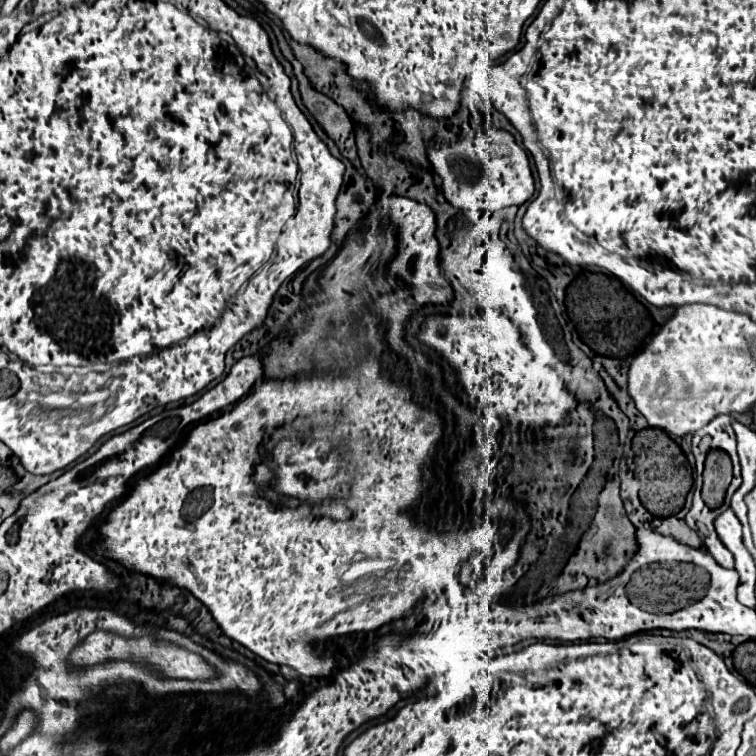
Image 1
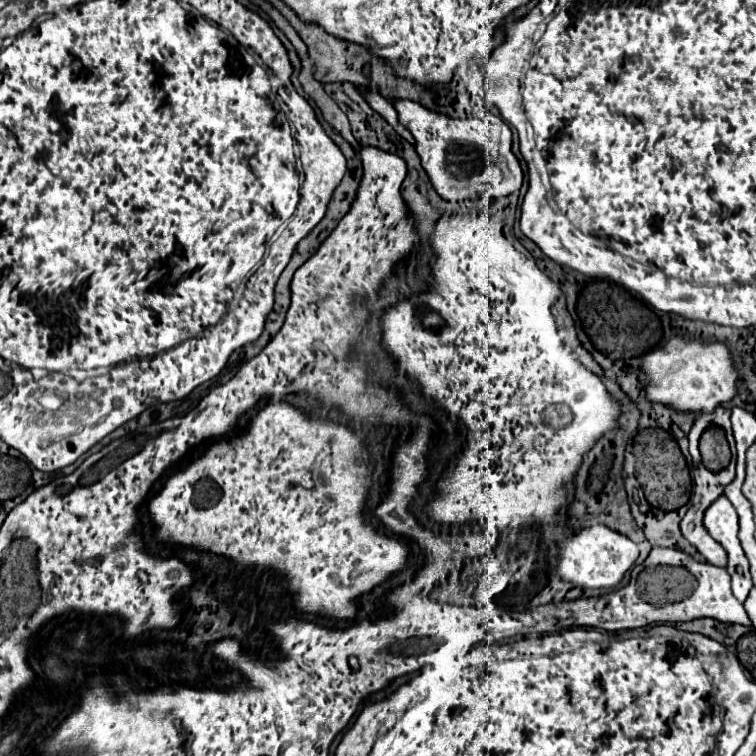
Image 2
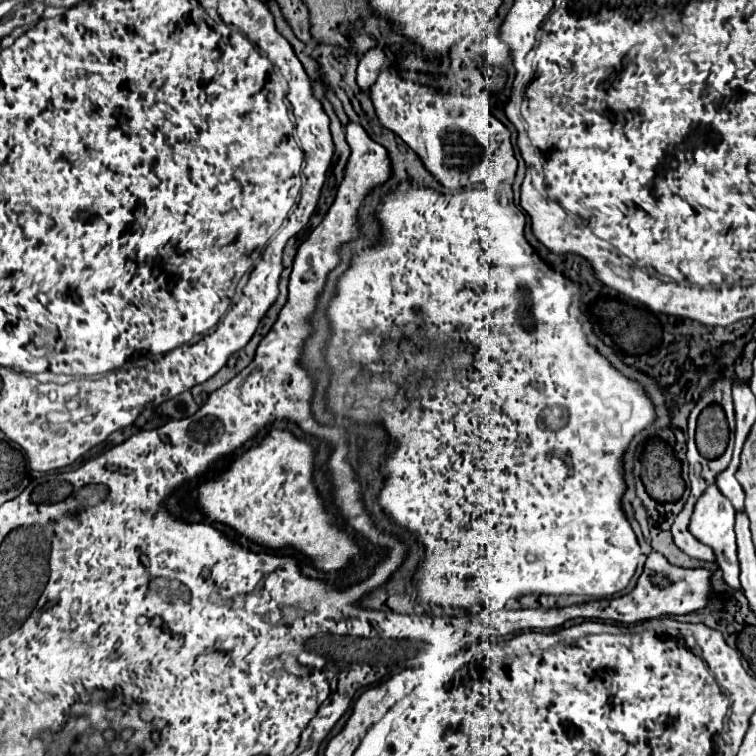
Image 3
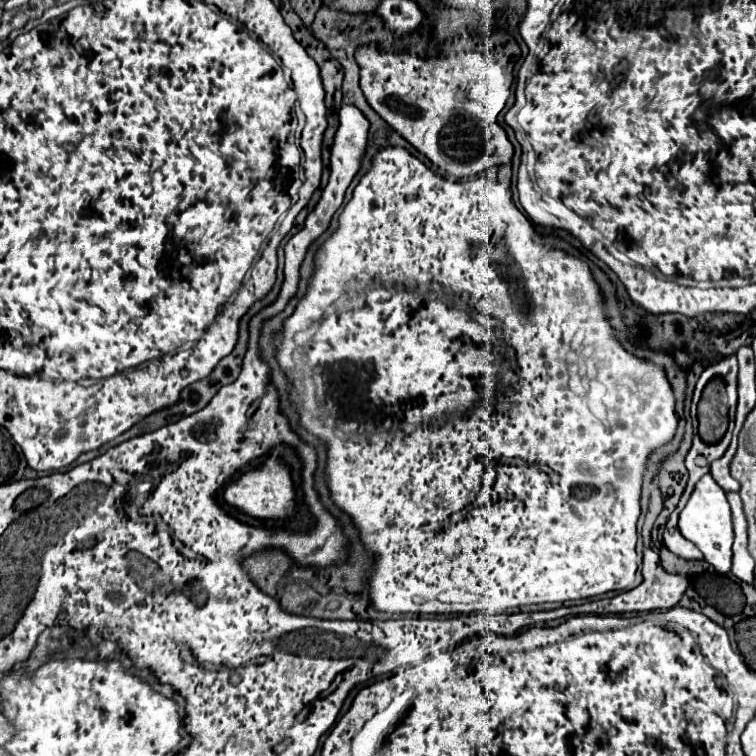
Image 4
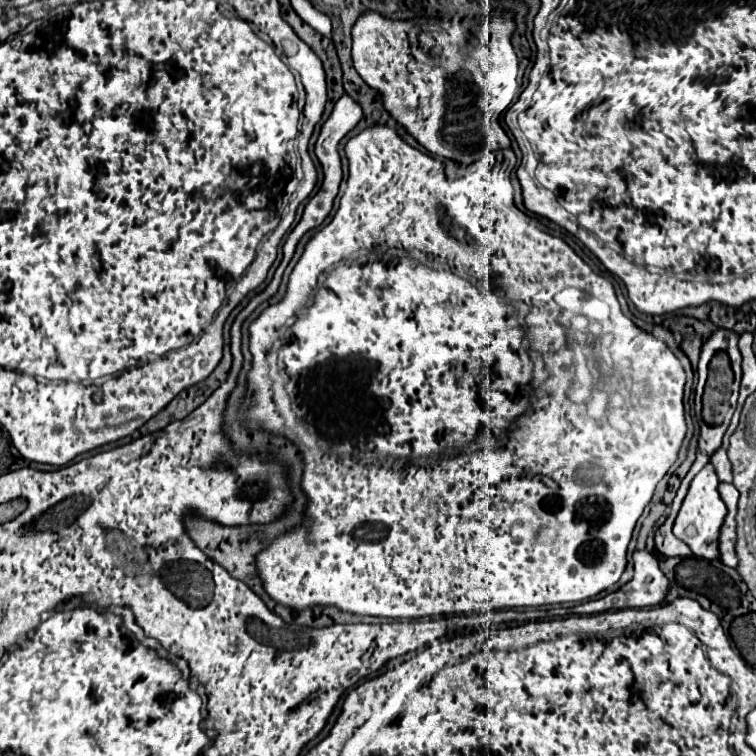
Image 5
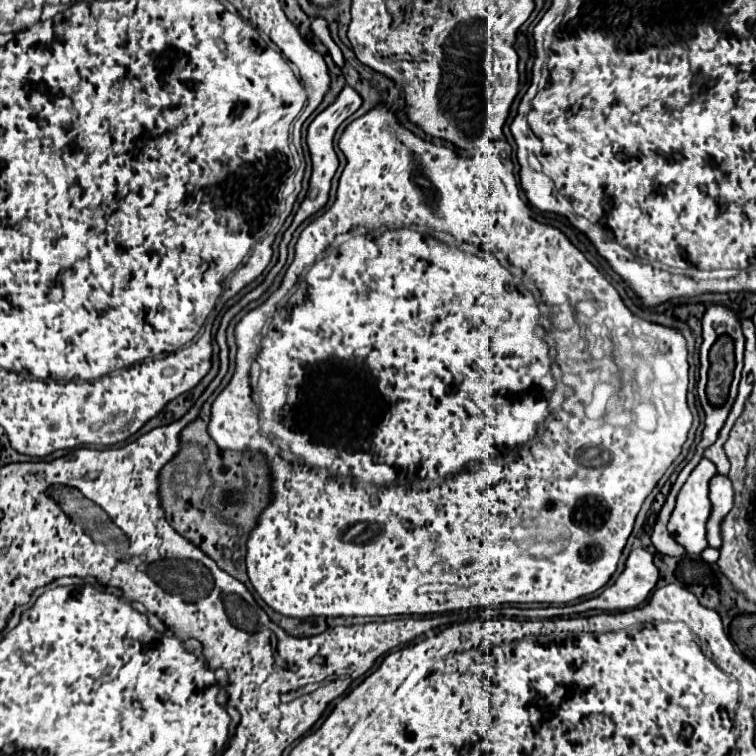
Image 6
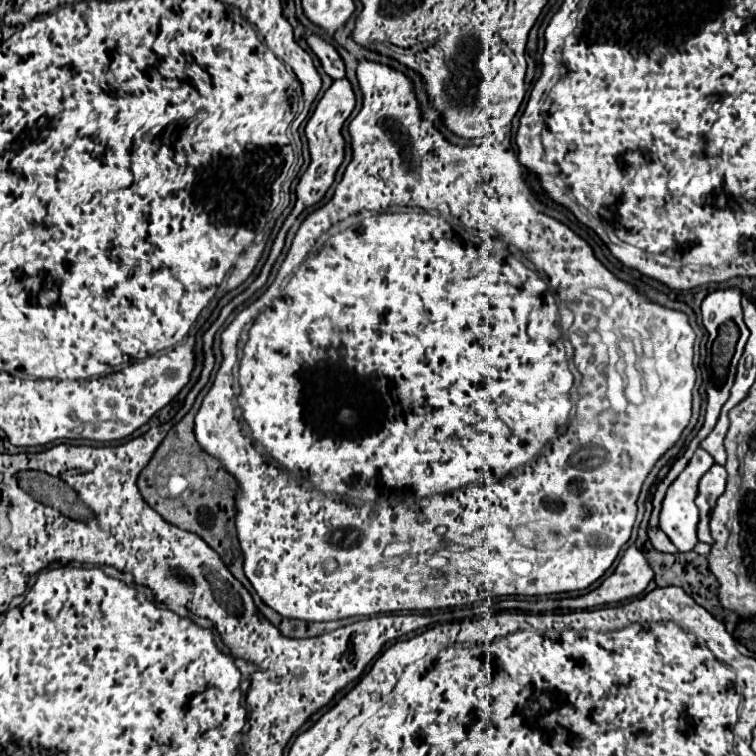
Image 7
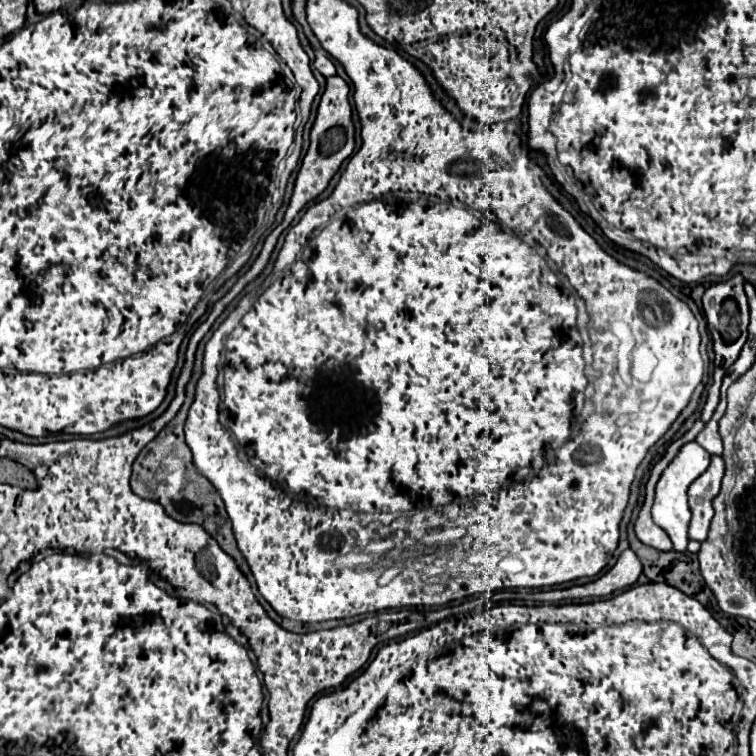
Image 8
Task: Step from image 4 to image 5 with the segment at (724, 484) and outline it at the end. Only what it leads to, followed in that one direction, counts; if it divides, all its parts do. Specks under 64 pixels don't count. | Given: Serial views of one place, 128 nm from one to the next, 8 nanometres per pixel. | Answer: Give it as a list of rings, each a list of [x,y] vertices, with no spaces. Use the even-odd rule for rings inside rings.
[[[726,448],[716,450],[716,454],[712,454],[710,464],[714,466],[720,482],[732,482],[732,466],[730,466],[730,460],[726,456]]]

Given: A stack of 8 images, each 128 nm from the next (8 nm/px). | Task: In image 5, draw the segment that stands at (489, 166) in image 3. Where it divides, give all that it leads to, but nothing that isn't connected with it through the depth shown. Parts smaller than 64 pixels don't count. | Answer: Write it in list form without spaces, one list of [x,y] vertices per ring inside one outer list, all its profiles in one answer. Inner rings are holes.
[[[364,12],[352,28],[352,60],[360,78],[380,94],[382,106],[402,124],[410,136],[418,140],[430,154],[454,160],[460,166],[470,166],[486,156],[490,148],[502,148],[498,142],[498,118],[510,106],[518,90],[518,58],[510,44],[514,20],[510,14],[492,12],[490,20],[490,52],[474,50],[476,20],[440,20],[440,22],[392,22],[376,12]]]

